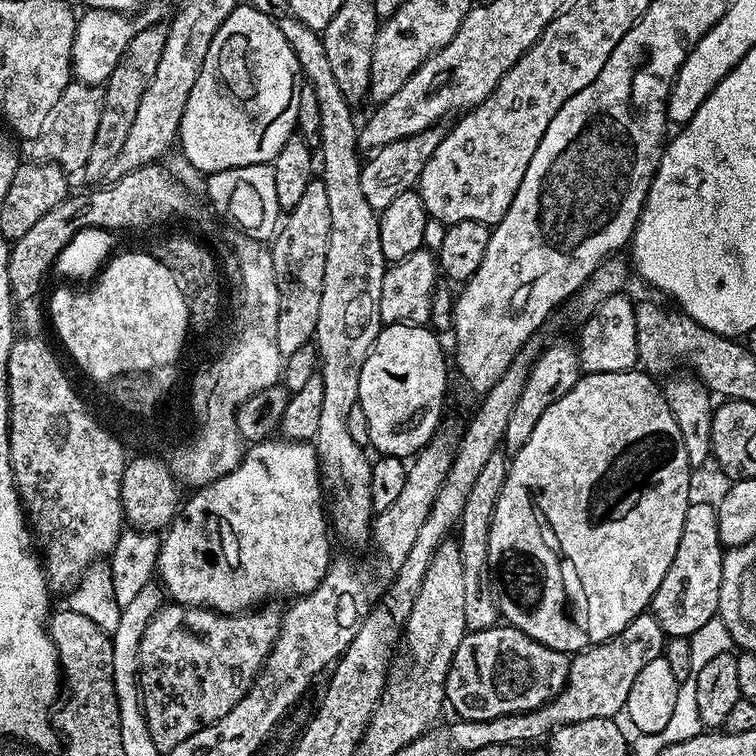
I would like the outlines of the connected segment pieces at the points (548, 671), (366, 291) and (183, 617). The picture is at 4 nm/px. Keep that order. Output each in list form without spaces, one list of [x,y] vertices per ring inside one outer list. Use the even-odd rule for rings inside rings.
[[[511,626],[467,631],[462,642],[458,642],[458,650],[454,650],[444,698],[461,721],[493,720],[506,714],[529,712],[549,704],[561,692],[568,681],[569,663],[569,653],[548,648]]]
[[[284,14],[278,23],[282,38],[290,42],[294,58],[298,58],[301,77],[314,90],[318,98],[318,110],[322,113],[322,126],[318,141],[318,160],[324,163],[322,179],[326,186],[326,199],[330,206],[330,250],[326,250],[326,274],[322,274],[322,298],[318,305],[318,326],[314,343],[318,353],[318,374],[322,378],[322,414],[316,431],[316,457],[320,460],[320,478],[325,493],[332,495],[330,500],[330,524],[348,544],[367,545],[372,538],[374,513],[370,502],[370,474],[372,460],[364,453],[365,449],[350,434],[350,410],[358,406],[358,378],[362,378],[362,366],[378,338],[382,321],[380,318],[380,299],[382,298],[382,278],[386,261],[382,254],[380,237],[380,218],[378,212],[362,194],[362,152],[357,147],[358,121],[352,117],[353,105],[344,97],[326,58],[324,37],[310,26],[306,26],[297,16]]]
[[[168,602],[157,610],[150,626],[146,626],[146,634],[142,634],[139,678],[140,702],[144,705],[146,724],[150,726],[150,738],[154,738],[154,746],[158,746],[161,754],[174,750],[178,742],[186,742],[190,734],[198,734],[198,730],[218,722],[218,718],[226,718],[242,702],[280,633],[282,612],[272,607],[276,606],[229,614]]]

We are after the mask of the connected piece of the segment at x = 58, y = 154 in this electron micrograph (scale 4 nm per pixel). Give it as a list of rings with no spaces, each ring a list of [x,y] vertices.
[[[71,81],[62,98],[58,98],[58,106],[50,110],[47,122],[42,126],[40,139],[35,141],[37,157],[58,164],[69,174],[79,173],[90,158],[90,146],[94,146],[94,134],[98,134],[98,118],[102,118],[104,90],[101,85],[83,84]]]

